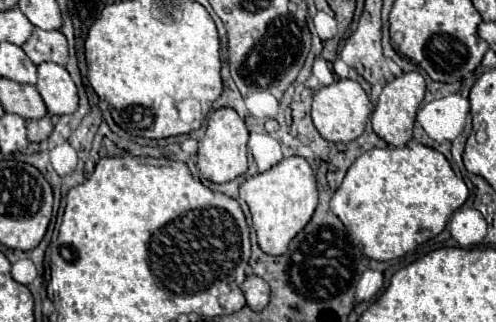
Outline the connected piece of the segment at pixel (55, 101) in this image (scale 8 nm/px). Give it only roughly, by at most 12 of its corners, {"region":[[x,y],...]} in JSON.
{"region":[[57,63],[37,67],[37,91],[51,115],[77,109],[77,87]]}

